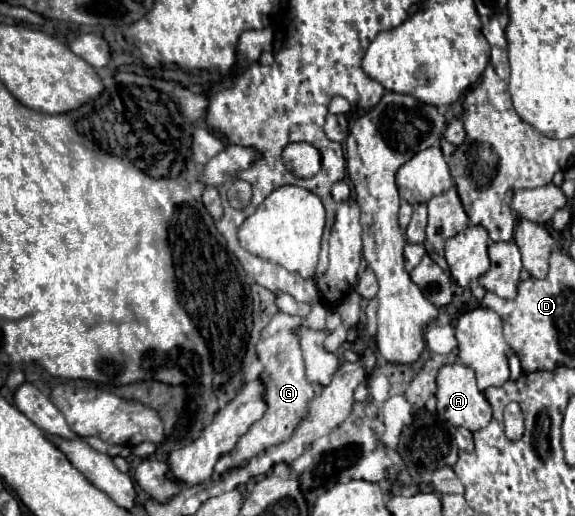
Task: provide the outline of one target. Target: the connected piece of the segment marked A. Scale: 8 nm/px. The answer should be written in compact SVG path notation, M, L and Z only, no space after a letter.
M462 362L446 364L438 372L438 390L436 390L436 400L438 400L438 414L452 426L464 426L470 432L476 432L484 428L492 420L492 406L486 400L486 396L476 388L476 378L474 370L464 366Z

